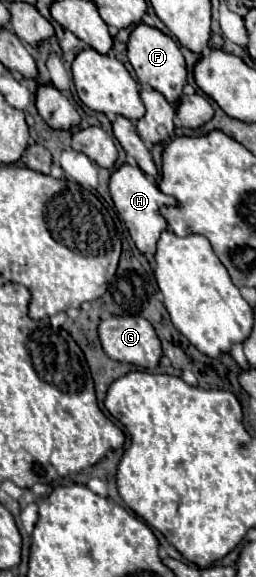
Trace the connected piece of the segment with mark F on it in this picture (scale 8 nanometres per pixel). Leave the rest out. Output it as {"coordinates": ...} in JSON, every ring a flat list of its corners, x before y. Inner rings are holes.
{"coordinates":[[144,23,136,25,132,35,130,35,130,41,128,41,128,59,130,59,130,63,132,63,142,85,156,89,170,103,180,101,188,71,186,71,186,63,184,63,184,57,182,57,178,45,168,35,164,35,162,31,154,29,154,27,148,27]]}

